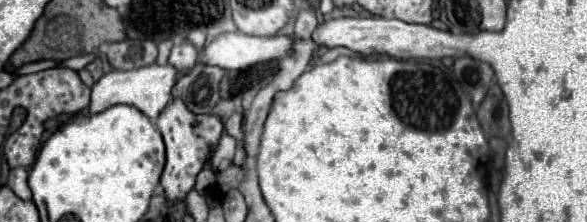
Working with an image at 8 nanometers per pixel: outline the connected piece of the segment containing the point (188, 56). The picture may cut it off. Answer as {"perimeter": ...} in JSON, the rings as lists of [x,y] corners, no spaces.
{"perimeter":[[[182,41],[180,45],[172,47],[172,53],[170,53],[168,63],[170,63],[172,67],[176,67],[178,71],[184,73],[184,71],[188,71],[188,69],[196,63],[196,59],[198,59],[198,51],[196,51],[196,47],[190,45],[188,41]]]}

